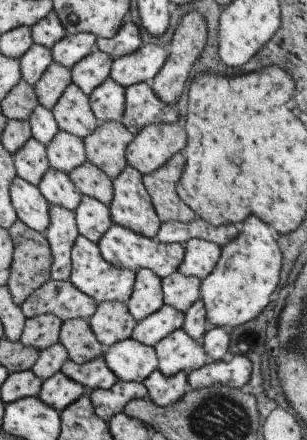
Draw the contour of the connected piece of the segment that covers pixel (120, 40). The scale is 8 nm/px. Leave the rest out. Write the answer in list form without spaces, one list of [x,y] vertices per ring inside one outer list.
[[[127,19],[120,30],[112,38],[97,37],[96,49],[109,54],[113,60],[124,55],[132,54],[140,48],[140,29]]]

